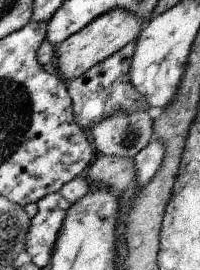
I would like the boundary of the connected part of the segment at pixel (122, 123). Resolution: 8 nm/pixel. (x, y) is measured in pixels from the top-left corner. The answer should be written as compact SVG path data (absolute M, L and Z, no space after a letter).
M152 112L121 113L96 124L89 134L96 152L133 159L153 138Z

